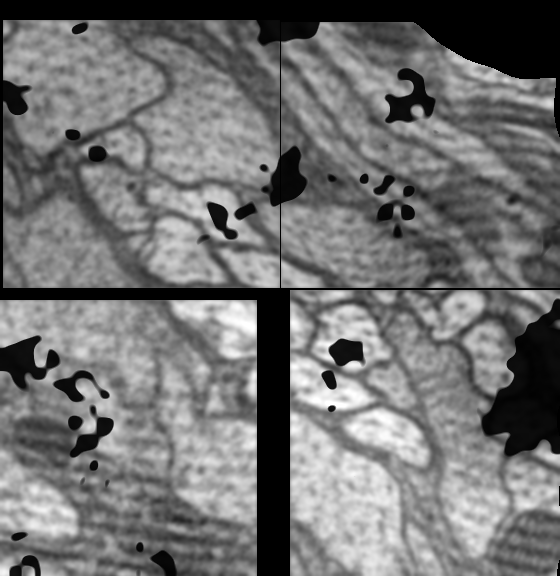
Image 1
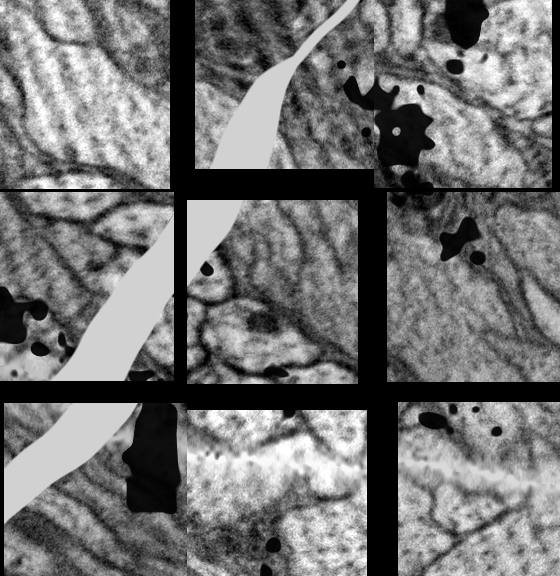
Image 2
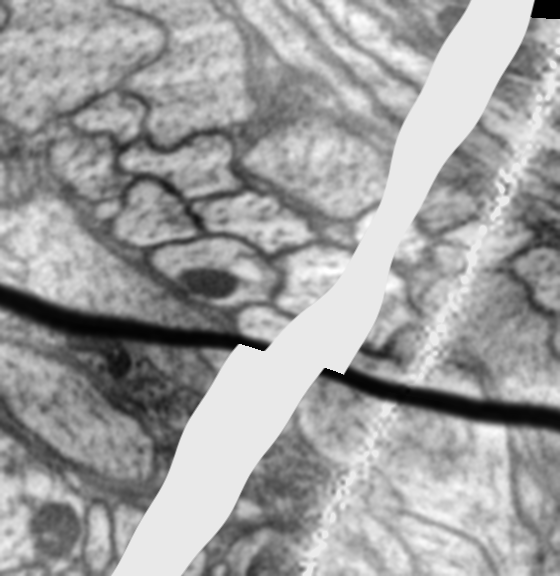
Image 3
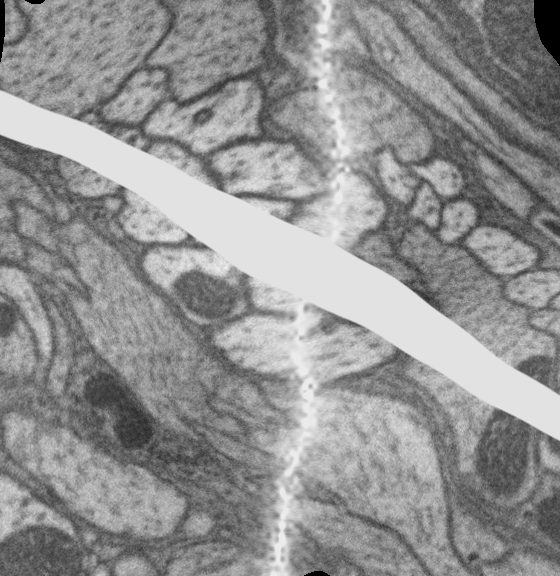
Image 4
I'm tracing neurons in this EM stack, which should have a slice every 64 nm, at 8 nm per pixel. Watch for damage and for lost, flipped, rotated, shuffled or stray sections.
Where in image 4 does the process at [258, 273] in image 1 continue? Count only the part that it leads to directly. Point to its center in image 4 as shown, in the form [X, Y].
[276, 169]

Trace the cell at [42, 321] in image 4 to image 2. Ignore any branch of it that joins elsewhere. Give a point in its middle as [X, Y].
[555, 322]

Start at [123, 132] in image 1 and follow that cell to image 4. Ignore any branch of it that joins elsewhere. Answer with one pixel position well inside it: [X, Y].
[135, 103]

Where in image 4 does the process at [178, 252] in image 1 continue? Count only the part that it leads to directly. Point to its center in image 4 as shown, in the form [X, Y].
[148, 215]

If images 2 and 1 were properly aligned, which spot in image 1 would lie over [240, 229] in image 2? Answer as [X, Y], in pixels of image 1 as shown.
[213, 434]

